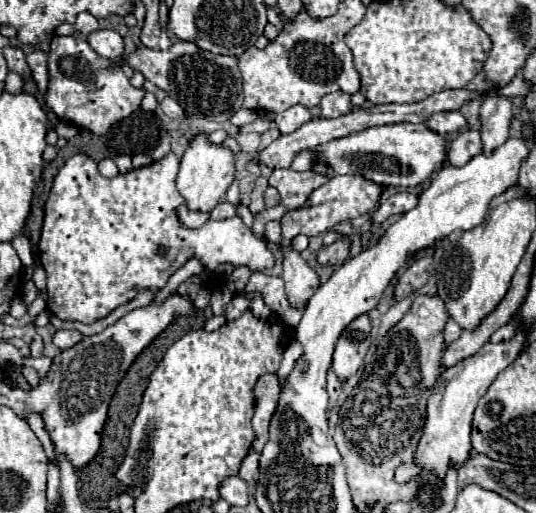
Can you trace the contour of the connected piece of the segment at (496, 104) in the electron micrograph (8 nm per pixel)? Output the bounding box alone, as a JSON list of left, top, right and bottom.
[481,89,511,155]

